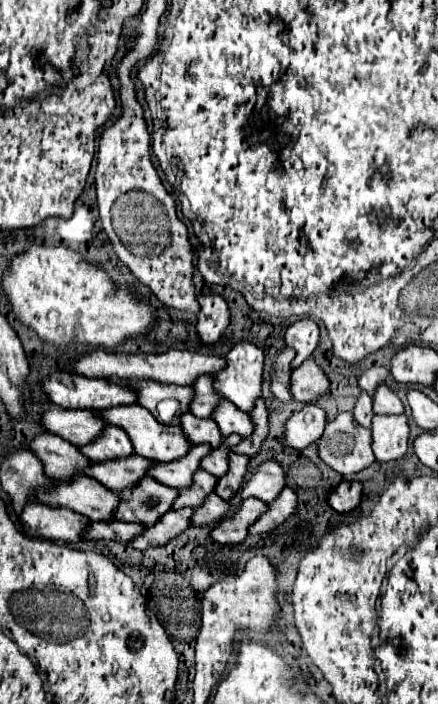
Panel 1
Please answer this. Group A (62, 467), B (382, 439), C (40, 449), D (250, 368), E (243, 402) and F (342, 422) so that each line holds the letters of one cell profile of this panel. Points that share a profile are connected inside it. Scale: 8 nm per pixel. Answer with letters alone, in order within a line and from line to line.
A C
B
D E
F

